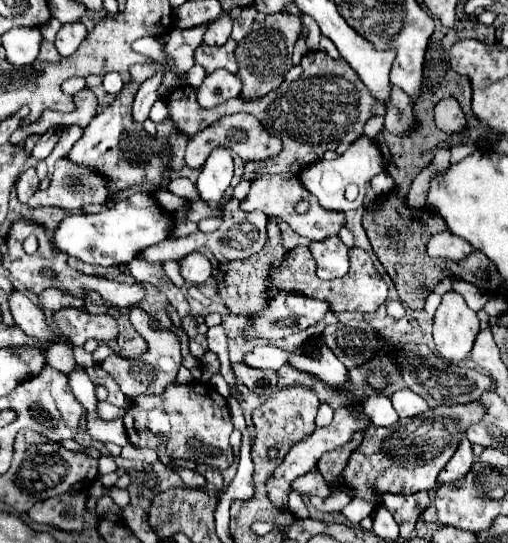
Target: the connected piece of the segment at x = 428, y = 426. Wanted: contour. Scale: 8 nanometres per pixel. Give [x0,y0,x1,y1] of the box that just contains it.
[331,401,483,517]

